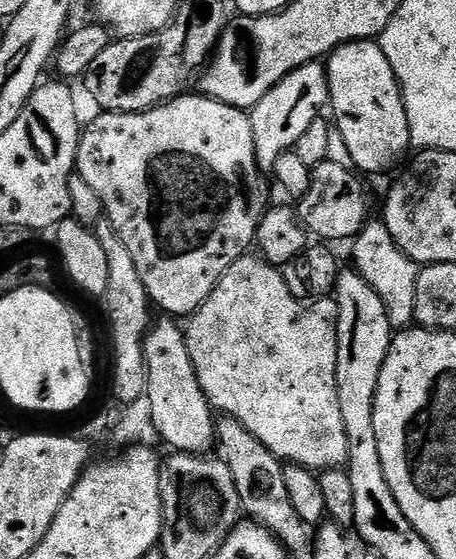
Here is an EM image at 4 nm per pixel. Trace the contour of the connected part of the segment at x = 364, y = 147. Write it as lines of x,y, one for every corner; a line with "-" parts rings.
376,41
347,42
339,46
334,53
328,55
327,87
330,90
328,98
330,109
337,119
335,125
341,130
341,135
353,157
356,169
363,174
377,174
393,167
411,148
409,136
408,113
405,112
403,93
399,81
393,72
392,65
386,59
383,50

